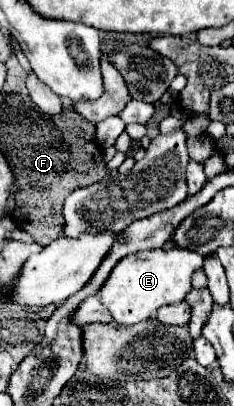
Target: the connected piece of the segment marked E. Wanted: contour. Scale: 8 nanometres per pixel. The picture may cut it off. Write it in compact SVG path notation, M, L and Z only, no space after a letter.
M173 246L129 254L113 268L97 296L109 308L113 320L119 324L137 324L143 320L151 320L161 306L185 300L187 292L191 290L193 272L201 266L201 254Z

